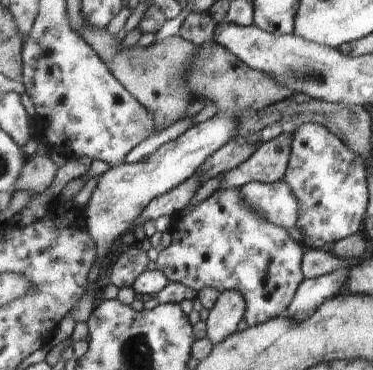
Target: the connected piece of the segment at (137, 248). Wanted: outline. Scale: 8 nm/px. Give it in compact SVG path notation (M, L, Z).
M140 242L126 250L116 261L112 268L111 283L122 289L132 287L139 277L148 271L150 257L148 257L146 244Z

